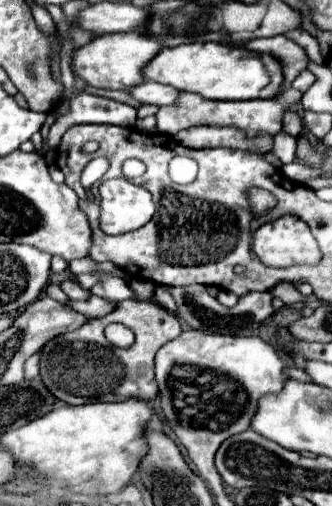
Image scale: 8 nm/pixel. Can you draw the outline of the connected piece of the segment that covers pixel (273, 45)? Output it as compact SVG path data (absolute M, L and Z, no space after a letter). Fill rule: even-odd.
M274 36L274 38L256 38L246 44L234 44L238 48L246 48L250 52L258 54L272 54L284 64L284 84L290 84L308 64L306 52L288 40L286 36Z

